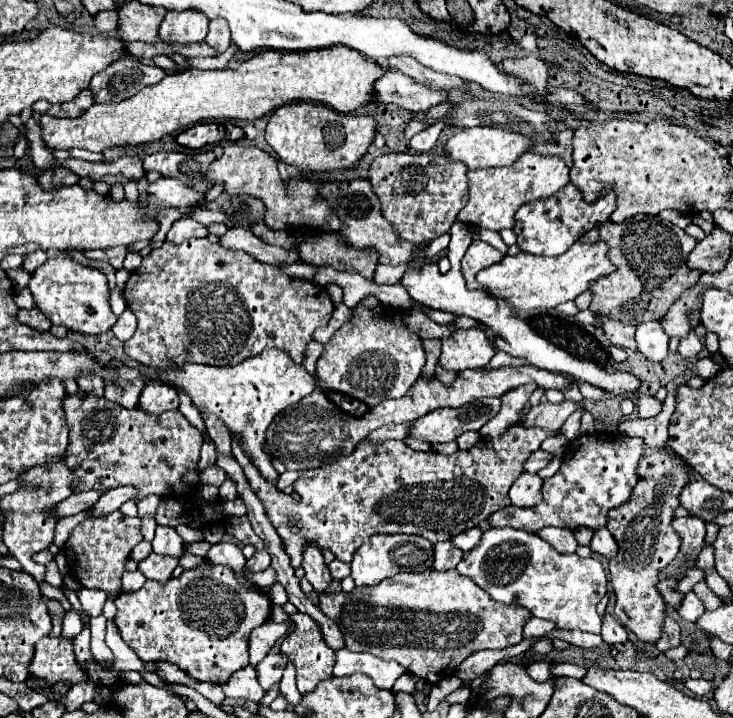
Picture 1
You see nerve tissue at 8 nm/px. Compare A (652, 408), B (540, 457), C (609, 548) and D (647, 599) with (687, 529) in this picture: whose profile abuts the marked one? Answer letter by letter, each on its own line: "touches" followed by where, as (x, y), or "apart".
A: apart
B: apart
C: apart
D: touches (677, 551)

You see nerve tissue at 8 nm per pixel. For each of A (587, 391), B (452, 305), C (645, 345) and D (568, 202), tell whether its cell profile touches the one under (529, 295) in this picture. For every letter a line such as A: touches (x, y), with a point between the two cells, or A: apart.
A: apart
B: touches (499, 299)
C: apart
D: touches (550, 255)

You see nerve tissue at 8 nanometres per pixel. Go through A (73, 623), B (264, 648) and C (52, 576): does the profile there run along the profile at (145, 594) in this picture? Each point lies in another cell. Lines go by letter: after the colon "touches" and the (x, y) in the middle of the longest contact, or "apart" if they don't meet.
A: apart
B: touches (249, 637)
C: apart

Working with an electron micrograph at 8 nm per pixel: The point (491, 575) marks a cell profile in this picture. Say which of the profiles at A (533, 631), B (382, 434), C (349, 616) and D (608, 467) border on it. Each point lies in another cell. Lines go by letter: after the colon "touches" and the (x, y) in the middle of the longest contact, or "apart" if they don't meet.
A: touches (544, 619)
B: apart
C: touches (489, 595)
D: touches (515, 528)

